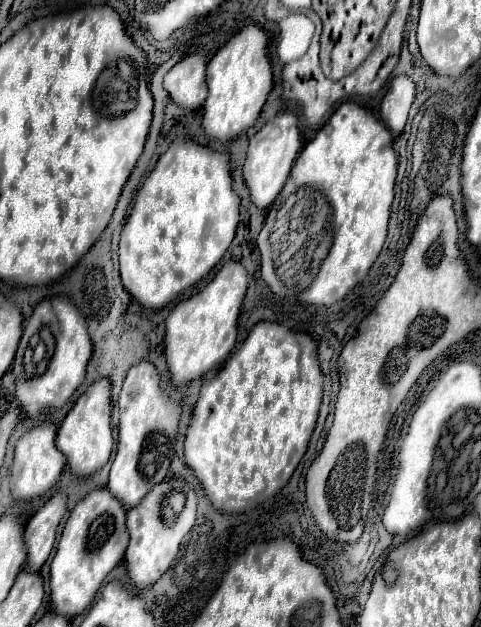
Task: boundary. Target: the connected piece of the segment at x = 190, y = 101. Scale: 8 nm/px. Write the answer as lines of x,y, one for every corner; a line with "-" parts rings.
192,54
182,58
166,74
164,86
170,98
182,106
196,110
204,104
208,86
206,86
206,58
202,54

